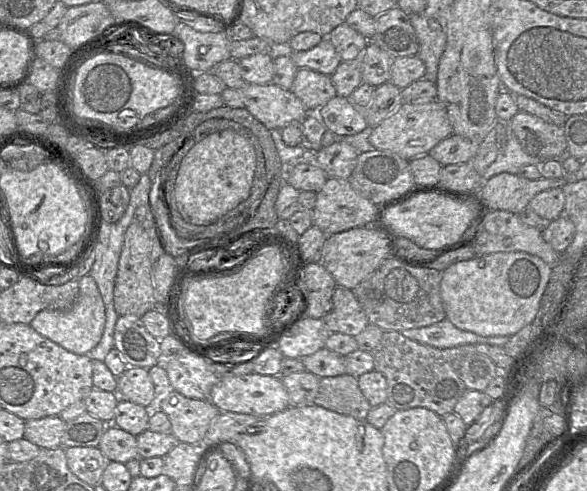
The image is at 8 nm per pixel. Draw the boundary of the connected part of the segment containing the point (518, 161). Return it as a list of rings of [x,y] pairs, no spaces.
[[[506,124],[508,125],[506,149],[504,153],[499,154],[496,160],[488,166],[483,174],[484,181],[488,181],[493,176],[504,172],[518,174],[523,166],[532,164],[541,166],[541,163],[546,161],[527,154],[522,149],[509,124]]]

